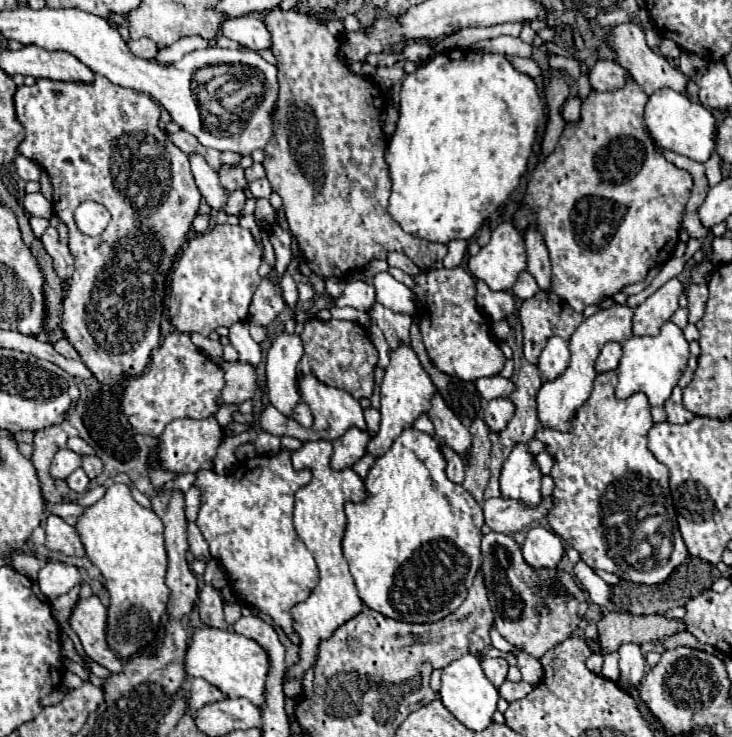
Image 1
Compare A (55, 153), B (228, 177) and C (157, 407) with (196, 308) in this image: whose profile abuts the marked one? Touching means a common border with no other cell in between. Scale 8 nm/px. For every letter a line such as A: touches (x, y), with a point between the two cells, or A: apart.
A: touches (171, 266)
B: apart
C: touches (184, 332)

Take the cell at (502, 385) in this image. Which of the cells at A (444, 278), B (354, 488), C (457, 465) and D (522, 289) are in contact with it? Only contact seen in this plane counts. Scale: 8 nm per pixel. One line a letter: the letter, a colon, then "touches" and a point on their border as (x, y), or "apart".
A: touches (486, 376)
B: apart
C: apart
D: apart

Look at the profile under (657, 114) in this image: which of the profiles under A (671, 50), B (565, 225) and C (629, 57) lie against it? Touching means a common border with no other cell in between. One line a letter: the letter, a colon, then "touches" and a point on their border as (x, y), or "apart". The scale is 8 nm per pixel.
A: apart
B: touches (645, 126)
C: touches (668, 88)

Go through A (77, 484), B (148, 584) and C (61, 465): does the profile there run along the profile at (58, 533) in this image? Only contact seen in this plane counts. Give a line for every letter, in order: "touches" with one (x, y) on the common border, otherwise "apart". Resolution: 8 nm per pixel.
A: apart
B: touches (80, 540)
C: apart

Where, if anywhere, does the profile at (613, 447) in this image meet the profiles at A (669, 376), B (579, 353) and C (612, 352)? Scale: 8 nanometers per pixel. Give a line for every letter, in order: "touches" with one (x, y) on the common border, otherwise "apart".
A: touches (631, 394)
B: touches (574, 413)
C: touches (605, 372)

